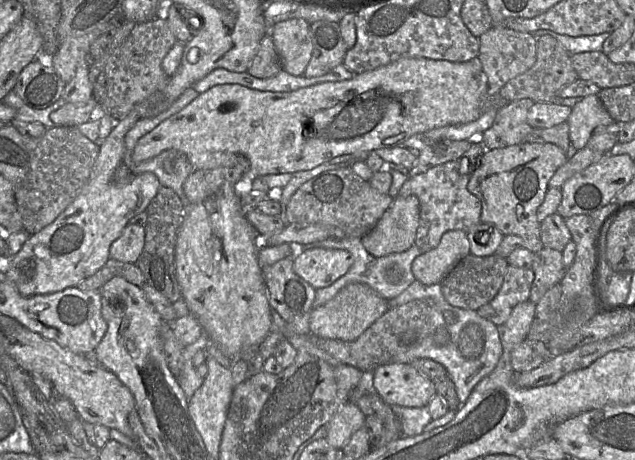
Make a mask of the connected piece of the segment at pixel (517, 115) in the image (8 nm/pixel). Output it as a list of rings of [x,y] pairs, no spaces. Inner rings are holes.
[[[519,99],[500,105],[492,126],[476,141],[480,141],[486,150],[524,142],[525,136],[533,129],[527,122],[533,104],[530,99]]]

